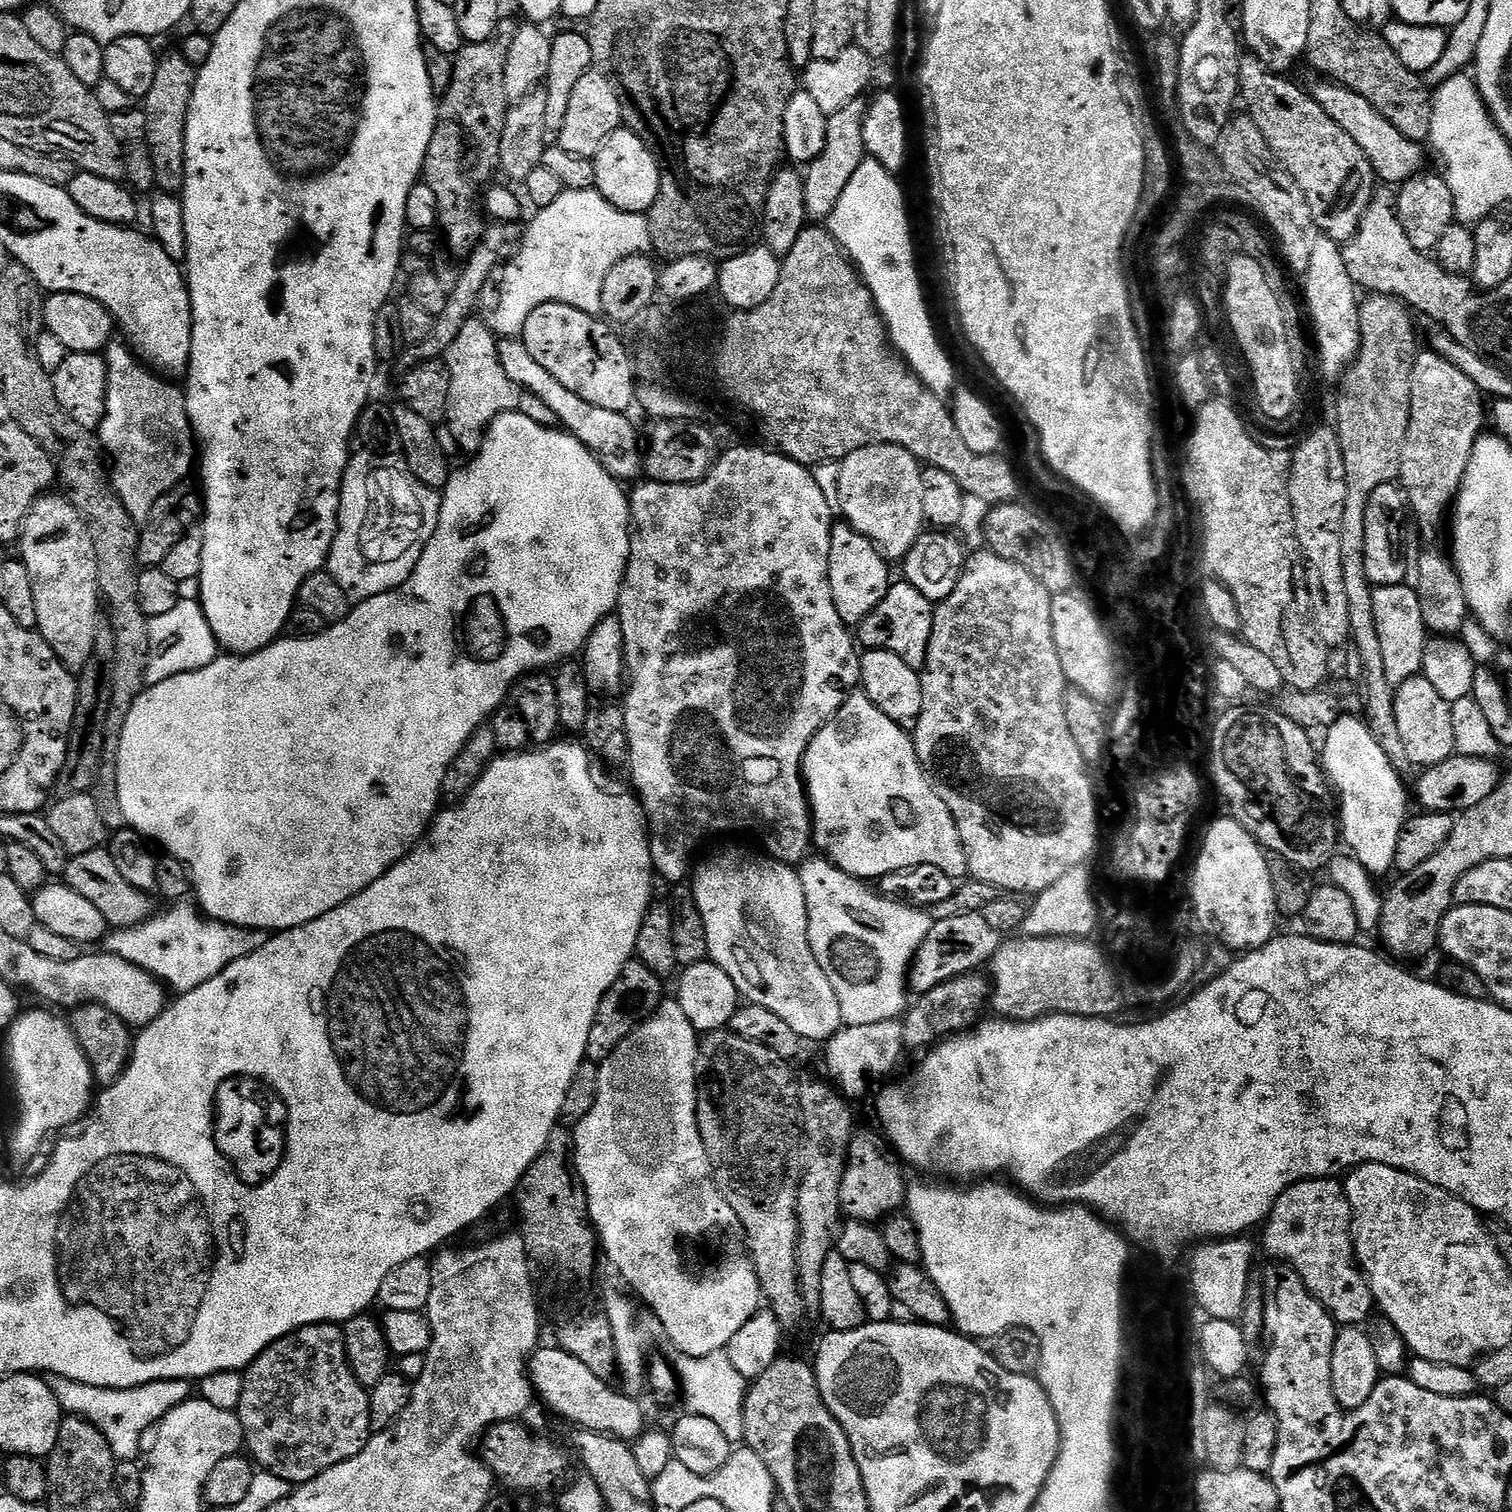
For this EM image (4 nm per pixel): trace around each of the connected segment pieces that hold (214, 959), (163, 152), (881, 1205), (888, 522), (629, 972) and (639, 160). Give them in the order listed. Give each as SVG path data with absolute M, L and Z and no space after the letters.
M176 902L165 912L157 911L139 925L140 957L138 963L154 979L159 980L165 989L183 994L202 986L210 978L222 974L230 962L254 954L268 941L269 933L256 928L243 928L226 922L210 920L195 907L187 908L187 903Z
M172 50L169 56L158 59L158 74L154 74L154 83L150 94L142 98L142 107L146 114L146 143L150 158L154 158L154 178L156 188L161 192L173 194L184 190L184 159L186 158L186 118L190 110L190 98L194 94L197 69L179 51Z
M868 1132L852 1136L846 1145L846 1167L838 1176L843 1215L849 1220L861 1220L867 1224L876 1224L899 1213L906 1204L906 1179L900 1173L901 1165L884 1153L885 1145L881 1137L876 1136Z
M871 444L868 448L858 448L851 452L848 456L844 457L843 460L839 461L838 468L840 468L840 477L836 480L836 488L840 491L840 508L838 504L838 512L840 512L843 519L851 526L854 530L858 530L858 534L862 534L866 538L870 538L870 542L873 544L879 552L882 553L885 560L889 562L900 562L903 561L904 555L910 550L910 546L920 537L922 529L925 527L925 521L922 514L921 507L921 481L920 474L922 471L922 465L919 460L914 458L914 454L910 454L906 449L899 448L893 444Z
M635 958L628 960L626 966L622 966L618 978L614 978L614 982L610 982L606 994L602 994L602 1002L598 1002L598 1010L594 1014L594 1026L590 1026L590 1038L586 1038L587 1059L599 1062L610 1054L614 1054L614 1046L618 1046L618 1042L622 1042L622 1038L629 1036L643 1020L655 1014L658 1006L664 1003L666 999L664 984L665 981L662 977L654 974L654 970L650 970L650 966L646 966Z
M621 126L614 130L614 134L610 134L606 142L602 142L592 165L596 175L596 191L603 194L606 202L618 206L618 210L644 214L652 207L654 198L658 198L660 171L654 154L646 150L646 142L642 142L642 138L638 138L638 134L634 134L629 128Z

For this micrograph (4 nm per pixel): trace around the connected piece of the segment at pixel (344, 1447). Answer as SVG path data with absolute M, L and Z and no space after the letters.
M311 1324L295 1328L258 1354L256 1361L243 1373L243 1379L238 1415L247 1455L270 1475L285 1480L288 1486L310 1482L318 1478L318 1474L330 1470L330 1466L354 1458L374 1435L370 1426L369 1389L362 1387L358 1378L354 1378L354 1370L350 1370L341 1325Z

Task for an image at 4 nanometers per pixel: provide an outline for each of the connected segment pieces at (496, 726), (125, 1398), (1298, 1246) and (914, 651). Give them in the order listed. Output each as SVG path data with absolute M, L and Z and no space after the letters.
M548 674L523 676L500 704L500 709L490 718L490 726L496 735L500 750L528 750L533 746L553 743L555 732L561 731L558 718L558 694L553 677Z
M53 1372L47 1373L46 1379L50 1390L54 1390L54 1398L58 1398L61 1412L69 1416L81 1416L98 1426L106 1442L110 1442L110 1450L117 1461L136 1460L144 1435L148 1431L151 1433L168 1411L194 1396L191 1380L155 1380L137 1388L99 1388L62 1378Z
M1336 1178L1300 1180L1291 1184L1274 1202L1267 1220L1262 1225L1264 1248L1271 1259L1289 1264L1306 1282L1306 1290L1322 1302L1322 1306L1332 1314L1332 1319L1340 1326L1364 1326L1369 1323L1374 1312L1372 1291L1368 1278L1354 1263L1354 1233L1352 1231L1352 1207L1344 1192L1344 1185Z
M905 580L891 585L886 598L856 626L857 643L866 650L886 649L895 653L911 669L921 671L928 657L930 634L933 630L933 603Z

